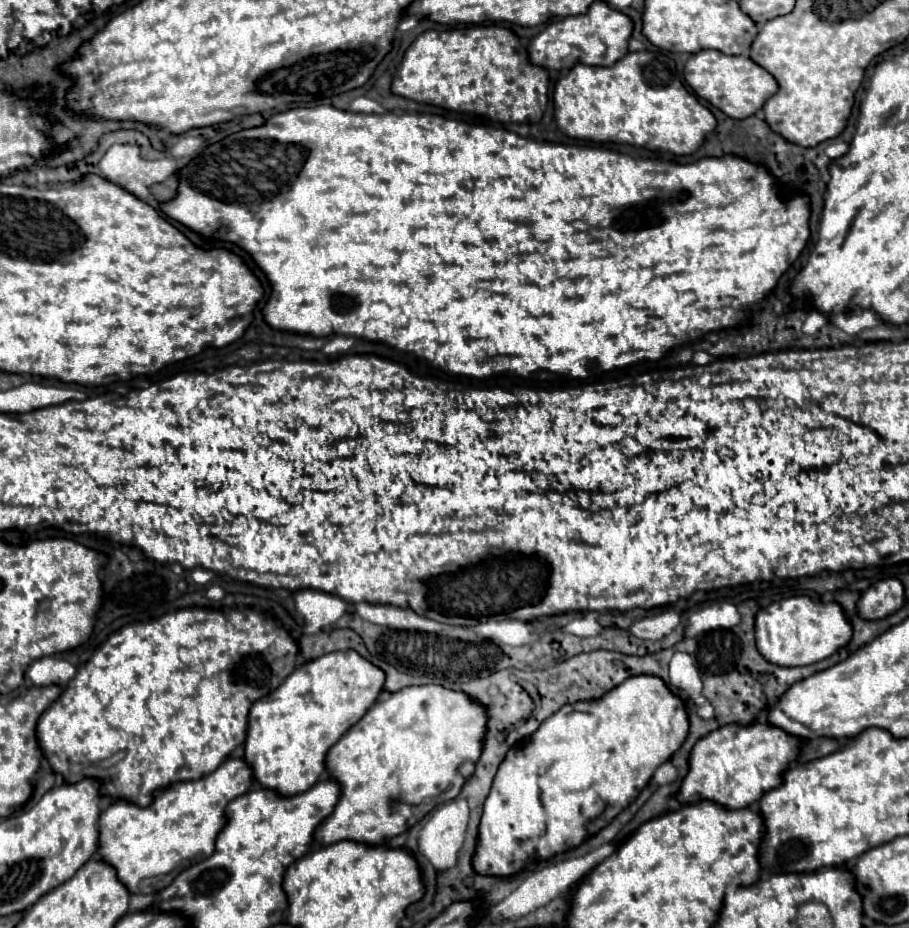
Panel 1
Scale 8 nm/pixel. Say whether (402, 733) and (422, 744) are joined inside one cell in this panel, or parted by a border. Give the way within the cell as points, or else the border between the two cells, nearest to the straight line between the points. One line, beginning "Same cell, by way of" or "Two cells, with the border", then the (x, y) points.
Same cell, by way of (412, 737)

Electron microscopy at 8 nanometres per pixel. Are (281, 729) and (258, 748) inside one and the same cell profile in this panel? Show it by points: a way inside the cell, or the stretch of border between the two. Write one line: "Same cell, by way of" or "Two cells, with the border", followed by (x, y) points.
Same cell, by way of (273, 726)

